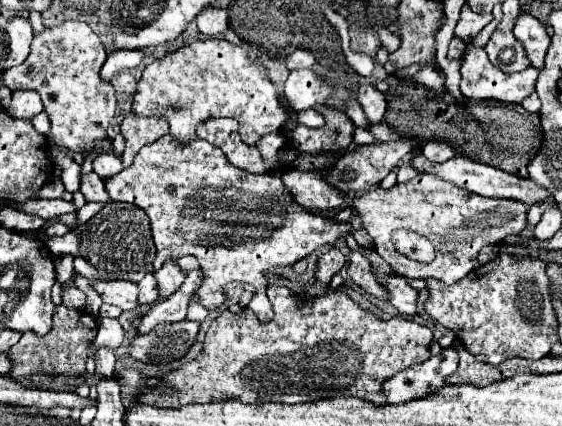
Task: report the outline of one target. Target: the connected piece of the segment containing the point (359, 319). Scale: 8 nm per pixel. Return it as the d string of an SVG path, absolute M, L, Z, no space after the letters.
M269 285L267 297L273 305L275 319L271 323L259 323L249 307L243 313L233 315L223 311L209 327L199 357L177 371L163 375L163 385L141 395L143 403L157 407L179 407L187 403L207 403L213 399L241 399L243 403L307 403L315 399L325 399L333 395L357 397L369 401L375 407L389 405L383 393L383 383L397 375L399 371L427 361L429 343L433 333L429 327L417 325L415 321L393 317L389 321L377 319L373 313L361 309L343 291L327 291L309 299L307 303L297 303L297 293L289 287Z

